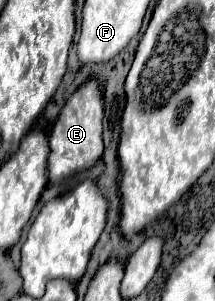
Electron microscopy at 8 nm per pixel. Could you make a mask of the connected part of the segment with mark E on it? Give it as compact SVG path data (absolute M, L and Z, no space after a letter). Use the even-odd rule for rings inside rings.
M96 78L84 82L64 104L60 116L50 134L50 156L48 156L48 178L50 182L60 182L62 178L90 168L104 150L102 144L102 118L104 118L104 104L102 92Z

